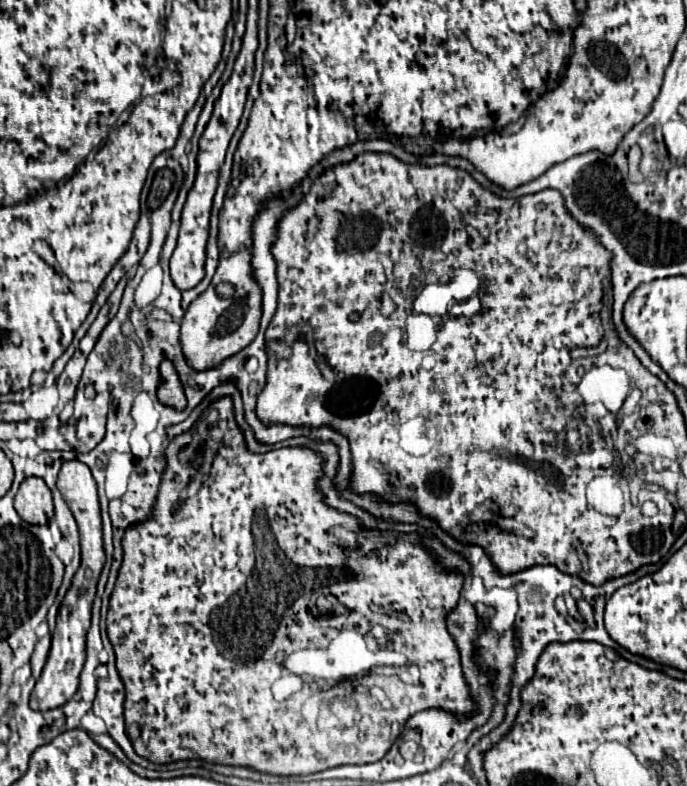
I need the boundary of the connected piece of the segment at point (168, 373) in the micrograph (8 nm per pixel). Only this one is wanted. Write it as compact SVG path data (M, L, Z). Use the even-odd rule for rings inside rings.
M164 359L160 365L160 375L162 375L162 385L158 387L158 399L166 405L172 405L174 409L184 409L186 407L186 399L184 399L184 391L182 391L182 383L178 383L178 375L174 365Z

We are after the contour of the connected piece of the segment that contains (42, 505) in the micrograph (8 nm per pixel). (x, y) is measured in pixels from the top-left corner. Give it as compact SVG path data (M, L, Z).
M26 477L16 493L14 507L18 515L34 525L44 525L54 516L51 490L40 477Z

